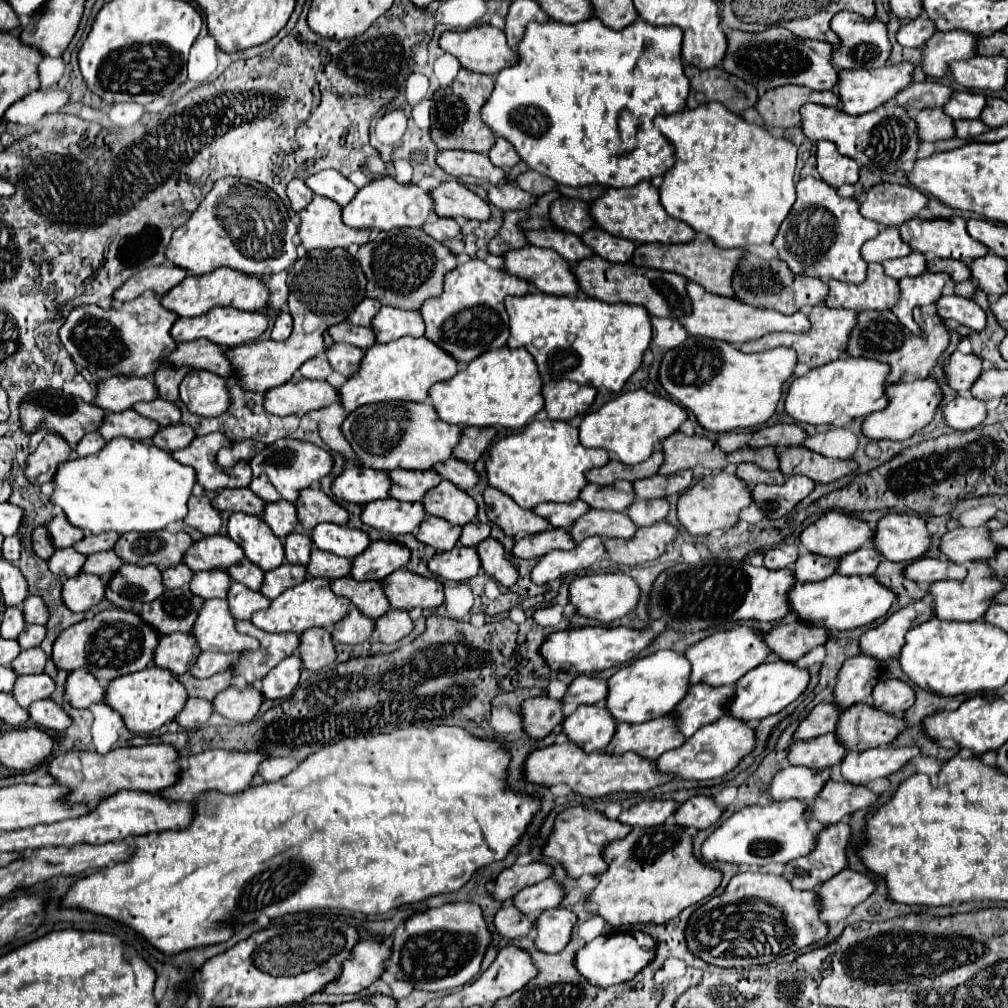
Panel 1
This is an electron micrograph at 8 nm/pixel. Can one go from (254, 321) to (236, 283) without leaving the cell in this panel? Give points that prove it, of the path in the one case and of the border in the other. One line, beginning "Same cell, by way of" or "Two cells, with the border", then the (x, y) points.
Two cells, with the border (177, 317), (195, 318), (196, 316), (203, 316), (217, 307), (232, 307), (244, 312), (260, 311)

